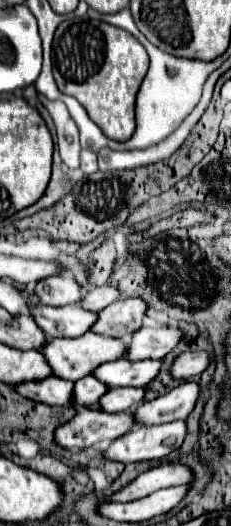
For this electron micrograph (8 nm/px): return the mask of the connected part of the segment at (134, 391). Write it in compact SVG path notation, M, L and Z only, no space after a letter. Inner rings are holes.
M110 388L98 404L104 412L126 412L142 398L144 388Z

